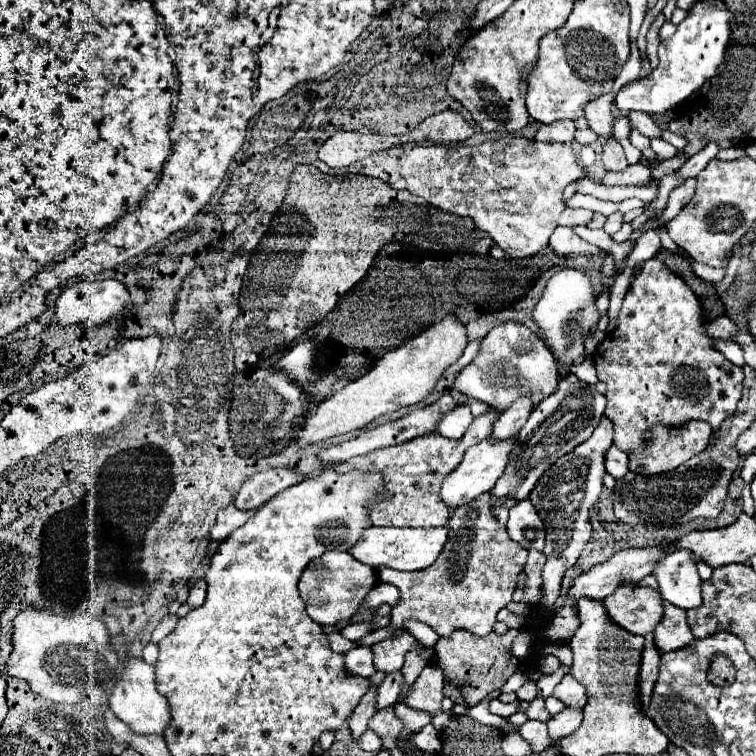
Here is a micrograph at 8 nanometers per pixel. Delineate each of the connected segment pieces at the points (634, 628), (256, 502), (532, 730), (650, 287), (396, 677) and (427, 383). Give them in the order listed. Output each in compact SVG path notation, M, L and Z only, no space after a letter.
M620 583L604 603L610 621L634 635L652 633L664 613L660 595L636 583Z
M278 467L262 471L262 473L254 473L242 483L234 499L234 505L244 511L258 509L266 501L270 501L276 493L300 483L302 479L306 479L302 473L296 473L292 469L278 469Z
M526 721L522 727L520 727L520 733L526 737L532 753L538 753L538 751L544 751L550 747L552 739L548 735L548 729L546 729L546 723L542 721Z
M648 259L642 271L634 277L624 297L618 327L598 345L596 353L592 355L598 379L608 385L608 405L604 415L610 417L610 421L614 423L614 445L618 449L626 453L630 449L642 449L644 431L656 423L684 425L690 419L702 419L708 421L712 427L718 427L726 417L730 417L730 413L734 413L736 403L742 397L744 373L742 367L736 367L722 353L714 351L710 347L710 341L712 337L704 333L702 305L698 297L680 277L668 271L662 261Z
M400 673L386 675L386 679L382 681L382 685L378 687L378 695L376 695L377 709L394 705L396 699L398 699L400 687L402 687L402 675Z
M446 315L444 319L424 329L418 337L412 337L398 349L384 353L384 357L366 375L348 383L334 395L326 397L322 403L314 405L304 419L304 425L296 429L296 441L302 447L308 447L310 443L320 443L334 435L354 433L358 429L364 429L366 423L386 413L420 403L436 387L446 367L450 367L462 357L466 345L468 345L466 325L458 321L456 315Z

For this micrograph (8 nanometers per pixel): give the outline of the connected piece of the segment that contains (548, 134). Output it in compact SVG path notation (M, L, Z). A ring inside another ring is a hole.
M556 121L552 125L540 125L536 139L538 141L560 141L560 143L572 143L574 141L574 123L572 121ZM552 129L552 131L546 131Z

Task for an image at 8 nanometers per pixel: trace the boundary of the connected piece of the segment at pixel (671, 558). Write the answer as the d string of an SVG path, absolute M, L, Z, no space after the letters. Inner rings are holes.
M688 549L670 551L654 571L662 597L686 611L702 605L702 579L698 577L696 563L690 557L692 553Z

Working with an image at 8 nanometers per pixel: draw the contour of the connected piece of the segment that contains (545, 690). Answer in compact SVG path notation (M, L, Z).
M560 665L559 669L555 673L543 675L536 683L537 696L542 697L543 699L552 696L554 688L568 672L568 669L566 669L563 665Z

